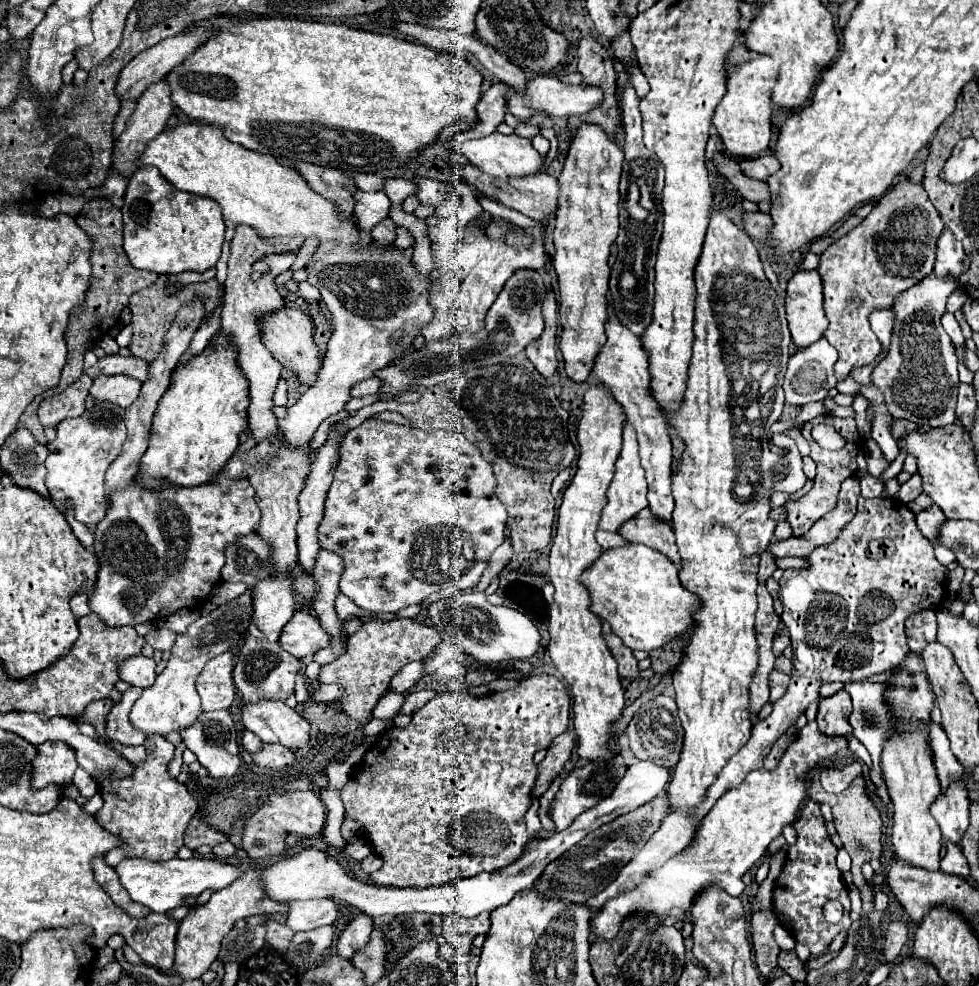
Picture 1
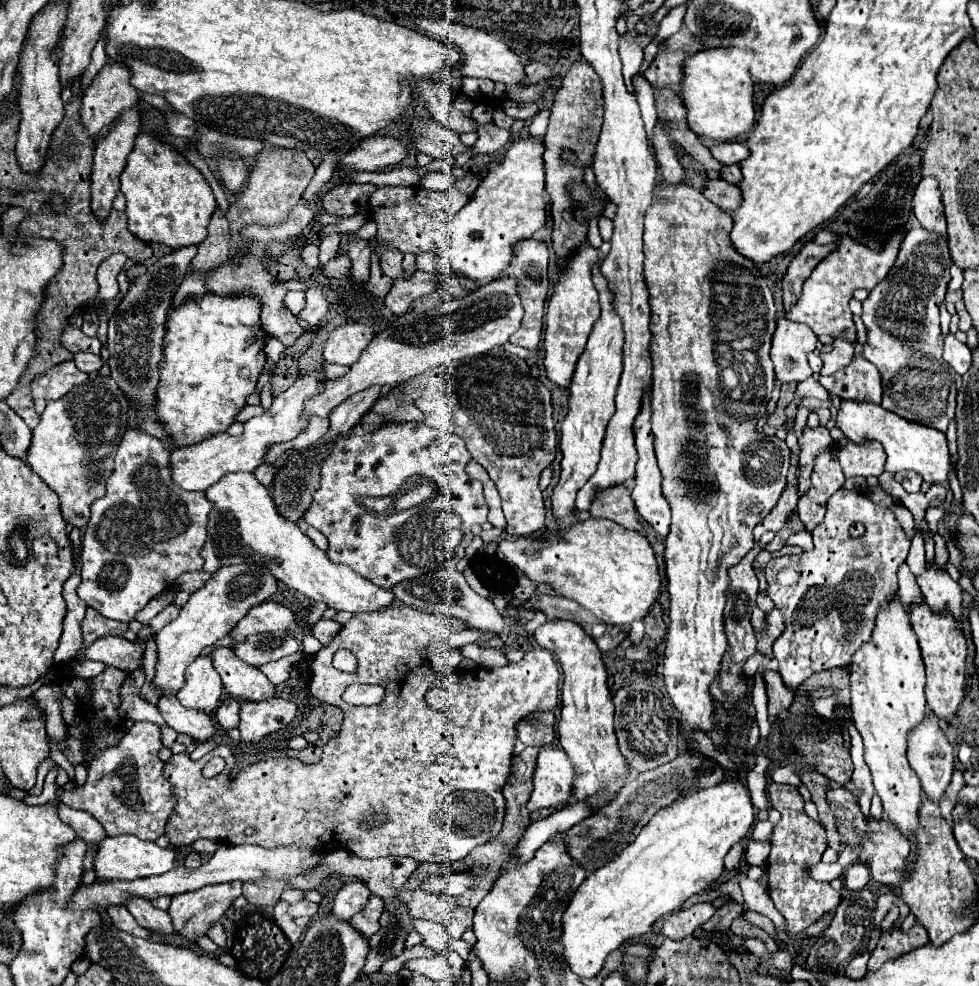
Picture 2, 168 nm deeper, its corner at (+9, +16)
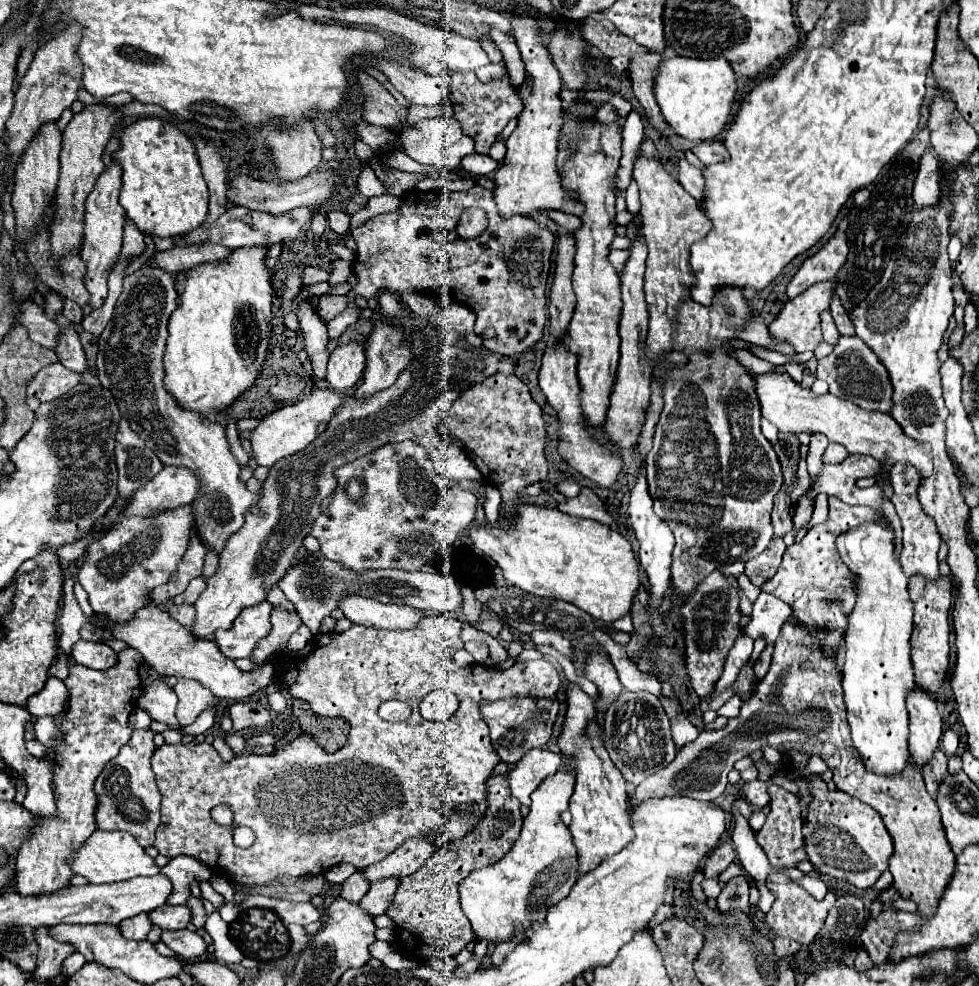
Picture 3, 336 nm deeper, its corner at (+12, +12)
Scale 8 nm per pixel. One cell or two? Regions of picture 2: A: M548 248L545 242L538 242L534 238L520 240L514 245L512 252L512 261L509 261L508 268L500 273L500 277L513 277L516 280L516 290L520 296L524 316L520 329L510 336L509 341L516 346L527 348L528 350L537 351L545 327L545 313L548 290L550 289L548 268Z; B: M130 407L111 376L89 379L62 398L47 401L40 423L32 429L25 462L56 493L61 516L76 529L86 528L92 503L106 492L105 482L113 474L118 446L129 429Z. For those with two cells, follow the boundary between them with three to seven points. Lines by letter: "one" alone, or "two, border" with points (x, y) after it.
A: one
B: one

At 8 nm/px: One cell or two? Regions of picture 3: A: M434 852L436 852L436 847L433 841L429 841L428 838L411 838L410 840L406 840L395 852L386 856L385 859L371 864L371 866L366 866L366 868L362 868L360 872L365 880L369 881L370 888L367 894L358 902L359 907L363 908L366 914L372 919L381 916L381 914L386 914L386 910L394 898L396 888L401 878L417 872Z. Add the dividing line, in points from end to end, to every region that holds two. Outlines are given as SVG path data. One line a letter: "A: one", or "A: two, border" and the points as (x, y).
A: two, border (398, 881), (394, 877), (387, 877), (370, 883)

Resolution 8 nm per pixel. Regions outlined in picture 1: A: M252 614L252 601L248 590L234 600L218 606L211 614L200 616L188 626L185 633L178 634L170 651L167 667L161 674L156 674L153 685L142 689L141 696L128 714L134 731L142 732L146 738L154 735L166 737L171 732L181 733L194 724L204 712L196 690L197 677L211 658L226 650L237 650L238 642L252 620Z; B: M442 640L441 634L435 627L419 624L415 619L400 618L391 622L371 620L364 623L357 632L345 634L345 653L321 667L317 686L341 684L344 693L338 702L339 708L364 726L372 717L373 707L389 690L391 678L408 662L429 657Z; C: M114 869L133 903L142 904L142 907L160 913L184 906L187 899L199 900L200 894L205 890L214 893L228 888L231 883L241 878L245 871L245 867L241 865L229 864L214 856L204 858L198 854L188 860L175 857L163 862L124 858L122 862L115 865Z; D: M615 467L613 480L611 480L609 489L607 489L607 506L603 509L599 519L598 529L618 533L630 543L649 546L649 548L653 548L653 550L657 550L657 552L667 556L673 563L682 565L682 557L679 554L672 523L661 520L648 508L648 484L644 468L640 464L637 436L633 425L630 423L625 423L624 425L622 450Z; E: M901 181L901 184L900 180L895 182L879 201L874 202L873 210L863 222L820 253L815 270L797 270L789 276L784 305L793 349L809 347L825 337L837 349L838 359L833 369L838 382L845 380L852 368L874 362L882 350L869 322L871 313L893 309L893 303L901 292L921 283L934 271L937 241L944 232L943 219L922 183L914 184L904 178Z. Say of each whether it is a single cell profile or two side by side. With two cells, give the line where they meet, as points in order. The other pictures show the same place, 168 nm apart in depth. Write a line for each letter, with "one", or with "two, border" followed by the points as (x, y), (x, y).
A: one
B: one
C: one
D: two, border (647, 508), (641, 509), (629, 519), (620, 528), (619, 532)
E: two, border (816, 269), (821, 280), (823, 309), (827, 321), (827, 326), (823, 332), (824, 336)

